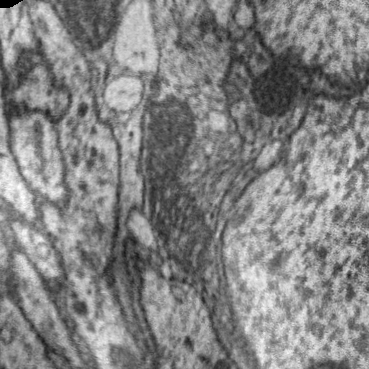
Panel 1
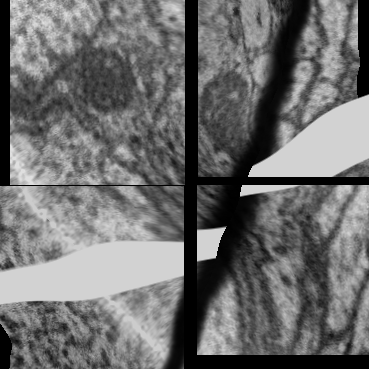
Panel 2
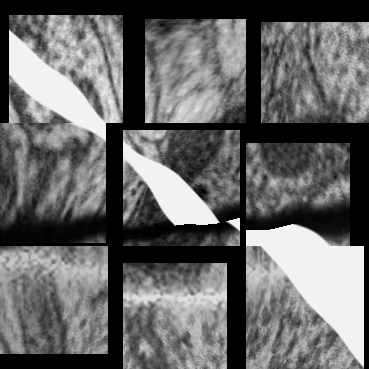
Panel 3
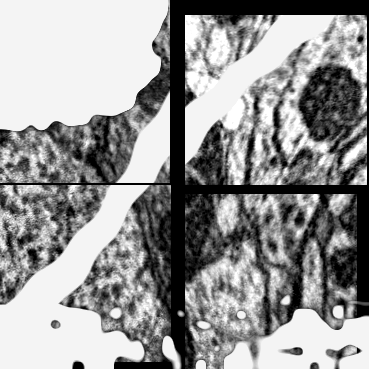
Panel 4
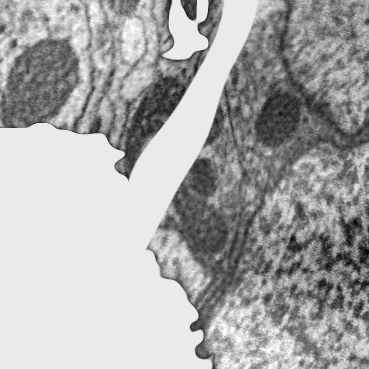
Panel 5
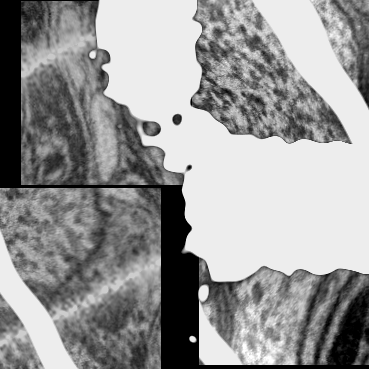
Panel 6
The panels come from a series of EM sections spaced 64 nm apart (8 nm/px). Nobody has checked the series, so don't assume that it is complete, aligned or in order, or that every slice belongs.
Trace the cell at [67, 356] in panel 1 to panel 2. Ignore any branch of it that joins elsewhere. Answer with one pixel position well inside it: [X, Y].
[349, 258]

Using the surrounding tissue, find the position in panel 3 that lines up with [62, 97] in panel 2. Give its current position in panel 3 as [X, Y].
[338, 159]

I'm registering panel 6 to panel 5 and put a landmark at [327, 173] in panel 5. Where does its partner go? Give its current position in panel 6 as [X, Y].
[219, 3]

